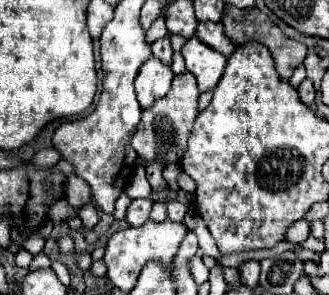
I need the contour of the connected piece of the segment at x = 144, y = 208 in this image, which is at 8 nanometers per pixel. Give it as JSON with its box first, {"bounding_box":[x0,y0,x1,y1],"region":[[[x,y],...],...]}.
{"bounding_box":[125,198,153,226],"region":[[[143,198],[131,200],[125,214],[125,220],[129,222],[129,226],[141,226],[143,222],[147,222],[151,206],[153,206],[153,200],[143,200]]]}

